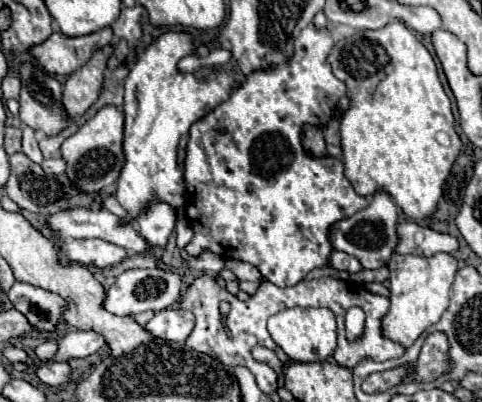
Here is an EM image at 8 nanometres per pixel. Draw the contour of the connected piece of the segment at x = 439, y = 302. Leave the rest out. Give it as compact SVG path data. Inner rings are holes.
M437 253L433 257L419 255L393 255L387 263L389 275L389 291L391 291L391 307L387 315L381 319L381 335L391 339L393 343L409 349L415 339L431 325L435 325L443 311L449 305L451 283L457 273L457 259L449 253Z

